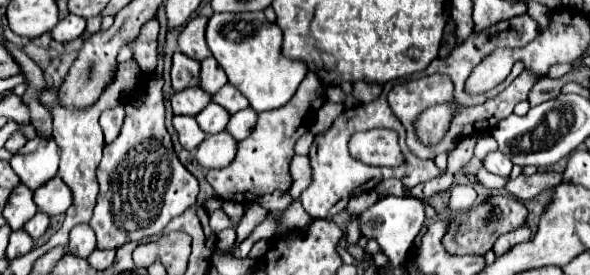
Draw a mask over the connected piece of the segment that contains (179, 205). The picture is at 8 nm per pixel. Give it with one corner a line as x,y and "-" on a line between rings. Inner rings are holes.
157,72
145,74
141,78
141,88
147,94
145,100
137,108
131,102
125,102
127,114
119,138
103,148
103,158
97,166
101,192
89,226
95,230
99,250
119,248
125,242
161,234
171,218
183,214
197,202
199,182
179,162
165,128
163,78
157,76

